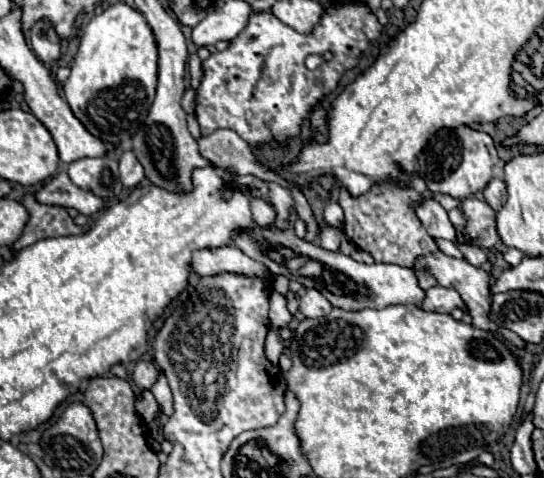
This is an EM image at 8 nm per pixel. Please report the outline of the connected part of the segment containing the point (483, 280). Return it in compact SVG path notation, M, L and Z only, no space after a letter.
M441 251L431 253L431 255L427 255L427 257L419 257L419 259L417 259L417 267L419 267L419 269L429 269L431 275L437 279L437 283L439 283L441 287L455 289L455 291L461 295L461 299L465 301L465 311L473 317L473 323L471 323L473 327L485 329L485 331L497 331L497 333L501 333L507 341L511 341L515 347L525 347L525 345L527 345L521 337L517 337L517 333L513 333L513 331L509 331L509 329L501 329L495 321L491 321L491 317L489 317L491 285L489 285L489 273L487 273L485 269L473 267L473 265L469 265L469 261L465 261L465 259L447 257L447 255L443 255Z

